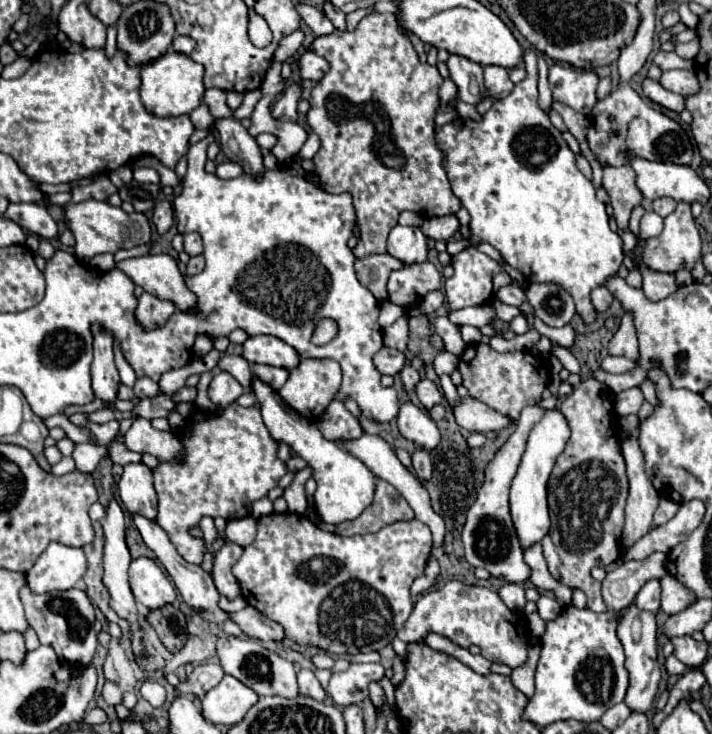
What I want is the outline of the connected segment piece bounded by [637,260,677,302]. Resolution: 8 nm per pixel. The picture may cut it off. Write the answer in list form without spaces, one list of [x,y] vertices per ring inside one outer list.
[[[639,260],[639,272],[643,276],[643,292],[649,300],[663,300],[677,290],[677,282],[673,274],[651,270],[643,260]]]

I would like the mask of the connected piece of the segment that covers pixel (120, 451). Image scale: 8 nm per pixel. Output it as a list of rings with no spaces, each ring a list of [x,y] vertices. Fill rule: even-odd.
[[[115,440],[109,444],[109,458],[117,464],[141,464],[143,458],[137,452],[129,452],[123,444],[117,444]]]

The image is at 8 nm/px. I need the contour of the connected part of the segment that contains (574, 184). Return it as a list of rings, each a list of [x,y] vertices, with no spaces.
[[[525,52],[525,70],[527,78],[515,84],[509,96],[493,102],[481,122],[463,118],[449,122],[439,130],[437,144],[445,152],[453,194],[471,214],[471,242],[489,242],[501,252],[505,264],[523,274],[525,284],[553,282],[561,286],[573,296],[581,320],[585,324],[593,324],[597,320],[597,312],[591,304],[591,290],[605,286],[609,278],[619,274],[625,258],[623,240],[611,230],[605,204],[597,200],[593,184],[579,172],[575,154],[561,138],[561,132],[537,106],[537,56],[533,52]]]

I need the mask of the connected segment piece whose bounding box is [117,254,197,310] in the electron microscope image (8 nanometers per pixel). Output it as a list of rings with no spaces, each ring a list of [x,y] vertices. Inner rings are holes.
[[[167,254],[127,258],[123,262],[117,262],[117,268],[145,292],[161,300],[171,300],[179,310],[191,310],[197,302],[197,296],[193,296],[193,292],[185,288],[183,274],[179,272],[177,262]]]

